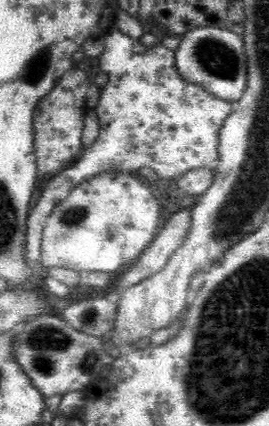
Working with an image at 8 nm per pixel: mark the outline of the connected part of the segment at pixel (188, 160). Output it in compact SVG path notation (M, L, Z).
M115 26L106 31L103 37L105 49L98 57L99 67L101 72L108 75L109 81L107 87L101 90L101 98L94 108L100 124L99 136L94 144L84 151L82 157L53 175L34 208L29 210L24 256L32 269L39 266L42 235L48 217L76 185L88 181L93 175L107 171L128 171L137 174L140 168L150 168L155 170L158 177L169 180L178 179L187 171L196 168L208 167L214 170L219 163L220 131L234 104L218 99L202 87L185 81L176 67L175 51L156 44L145 53L134 53L134 41Z

